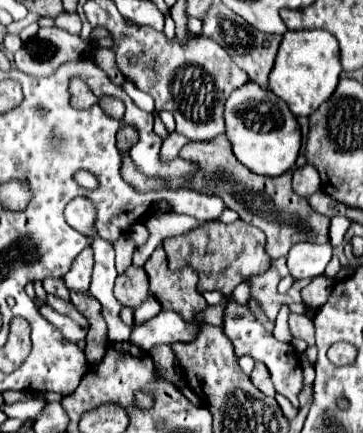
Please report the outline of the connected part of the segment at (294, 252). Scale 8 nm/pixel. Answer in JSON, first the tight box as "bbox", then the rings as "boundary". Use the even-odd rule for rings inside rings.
{"bbox":[287,243,331,279],"boundary":[[[295,243],[287,253],[287,267],[295,279],[319,277],[323,275],[327,263],[331,261],[329,243]]]}

